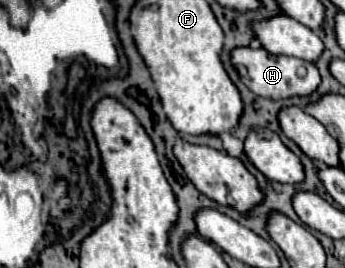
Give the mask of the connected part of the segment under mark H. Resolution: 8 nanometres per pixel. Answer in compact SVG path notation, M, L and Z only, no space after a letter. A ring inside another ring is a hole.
M240 47L232 51L232 63L240 73L240 79L246 83L246 87L256 93L258 97L268 99L288 99L288 97L308 97L312 95L320 85L320 73L314 63L298 59L298 57L284 57L284 55L272 55L266 49L254 49L254 47Z

